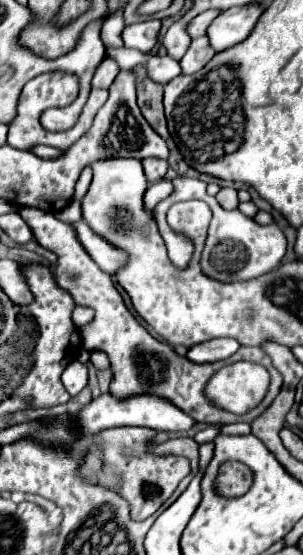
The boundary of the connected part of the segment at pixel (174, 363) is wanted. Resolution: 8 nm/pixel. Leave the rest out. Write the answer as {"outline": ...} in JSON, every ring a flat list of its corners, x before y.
{"outline":[[20,207,19,210,22,218,26,220,28,226,31,226,31,232,35,234,35,240,45,250,51,250,53,254,57,254,57,268,53,272,57,286,59,288,67,288,67,292,71,294,75,306,89,306,89,308,95,310,95,318,89,324,79,328,81,346,85,350,103,350,109,356,111,372,113,372,113,380,111,380,109,392,113,396,117,396,121,400,129,398,129,396,139,396,139,394,165,398,171,404,179,406,183,412,189,412,195,420,205,422,205,424,253,422,263,412,263,408,255,408,255,410,251,410,247,414,238,416,217,408,203,394,205,384,209,382,209,378,219,368,223,368,227,364,233,364,233,362,239,362,239,360,251,360,251,362,263,364,269,370,269,374,271,374,271,386,269,386,269,392,265,396,265,408,275,400,275,396,281,390,283,376,271,364,271,358,263,352,263,348,245,348,243,346,231,358,227,358,223,362,215,362,215,364,195,364,195,362,187,360,185,356,179,356,167,342,161,342,161,340,153,338,135,320,135,316,123,304,123,298,121,298,119,290,113,284,113,278,107,272,103,272,87,256,87,252,83,252,83,246,79,244,71,224,65,224,65,222,57,220,51,212,43,212,39,208]]}

